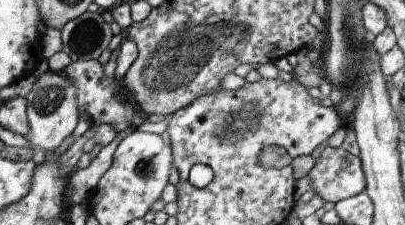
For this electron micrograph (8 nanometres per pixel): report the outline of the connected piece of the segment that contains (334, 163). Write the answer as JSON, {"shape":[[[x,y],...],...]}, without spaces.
{"shape":[[[326,146],[308,176],[310,188],[325,202],[338,203],[366,189],[361,158],[342,147]]]}

